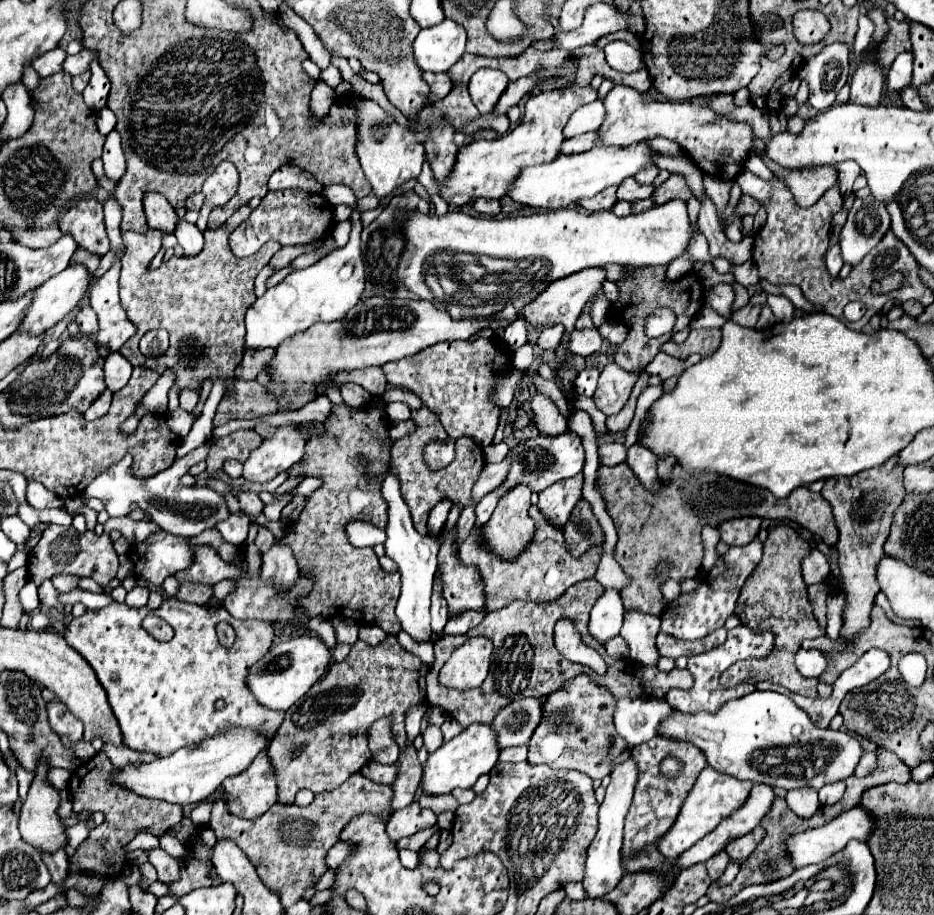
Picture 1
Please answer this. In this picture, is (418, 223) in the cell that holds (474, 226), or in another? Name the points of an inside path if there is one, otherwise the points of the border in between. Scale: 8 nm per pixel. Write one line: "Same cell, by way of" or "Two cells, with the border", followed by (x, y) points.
Same cell, by way of (446, 226)

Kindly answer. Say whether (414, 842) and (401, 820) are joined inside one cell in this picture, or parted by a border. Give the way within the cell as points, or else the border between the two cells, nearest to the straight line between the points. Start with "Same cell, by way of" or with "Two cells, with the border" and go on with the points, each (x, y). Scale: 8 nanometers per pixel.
Two cells, with the border (397, 842), (400, 841), (400, 839), (410, 837), (410, 835), (414, 835), (414, 833), (418, 833), (418, 831), (423, 831), (437, 826)

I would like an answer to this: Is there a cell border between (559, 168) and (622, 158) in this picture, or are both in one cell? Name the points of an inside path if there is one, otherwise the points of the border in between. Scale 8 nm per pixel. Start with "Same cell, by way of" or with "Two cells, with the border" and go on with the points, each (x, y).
Same cell, by way of (590, 163)

